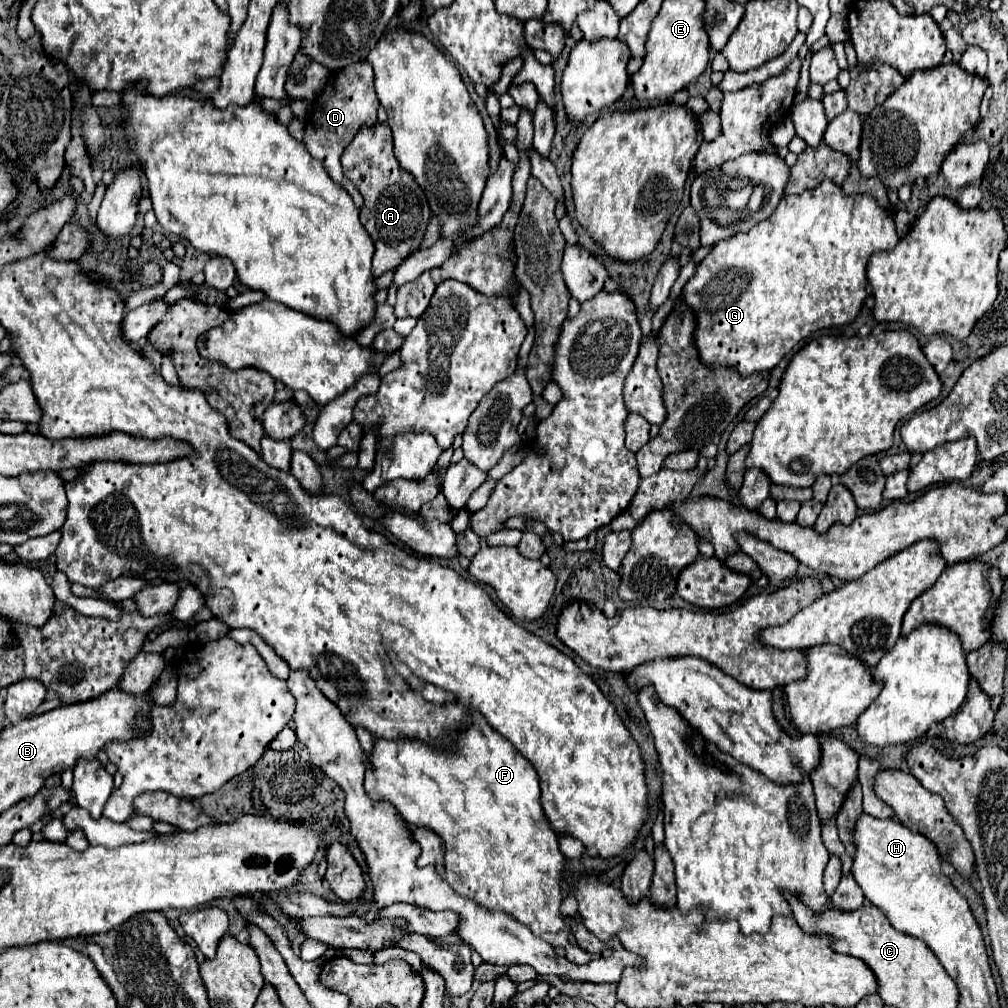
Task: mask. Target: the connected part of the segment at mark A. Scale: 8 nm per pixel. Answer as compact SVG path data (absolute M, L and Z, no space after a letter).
M377 123L373 127L363 127L355 135L353 143L343 151L341 165L343 173L355 183L365 199L361 207L361 223L377 247L373 257L373 275L379 277L421 247L421 239L431 217L427 197L413 175L395 159L389 125Z

